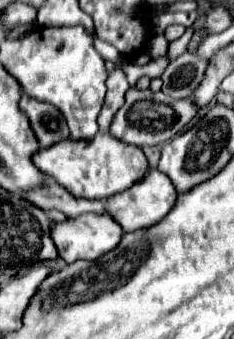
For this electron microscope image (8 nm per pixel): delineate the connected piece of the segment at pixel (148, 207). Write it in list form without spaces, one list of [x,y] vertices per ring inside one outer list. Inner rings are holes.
[[[148,170],[144,178],[138,180],[132,188],[108,198],[104,208],[122,226],[124,232],[132,232],[160,222],[160,218],[164,218],[164,214],[168,214],[172,208],[172,202],[176,202],[176,190],[172,190],[172,182],[160,170]]]

